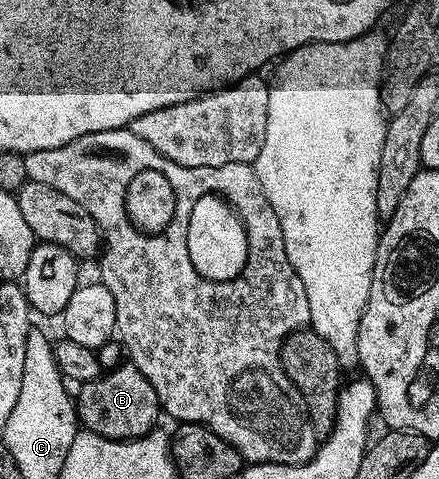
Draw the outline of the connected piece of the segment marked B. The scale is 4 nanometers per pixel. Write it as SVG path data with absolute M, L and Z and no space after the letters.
M123 362L105 374L82 385L76 398L79 425L87 432L95 432L109 440L135 440L155 431L160 417L160 405L152 382L140 374L135 364Z

